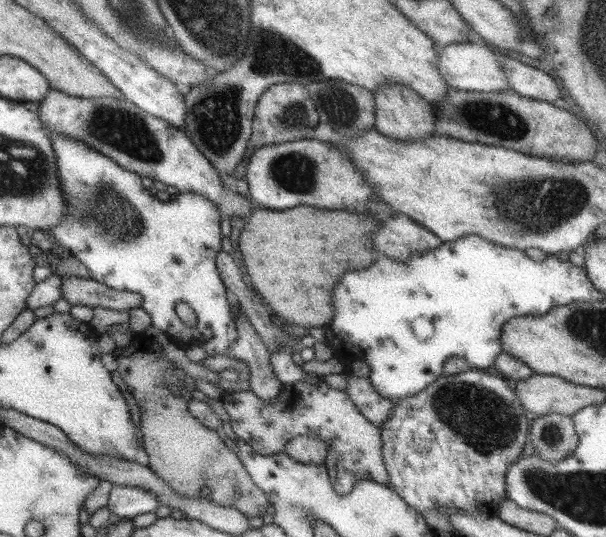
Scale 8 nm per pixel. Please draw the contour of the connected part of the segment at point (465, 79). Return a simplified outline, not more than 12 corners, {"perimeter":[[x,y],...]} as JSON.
{"perimeter":[[464,42],[437,47],[449,87],[477,93],[508,89],[501,56]]}

